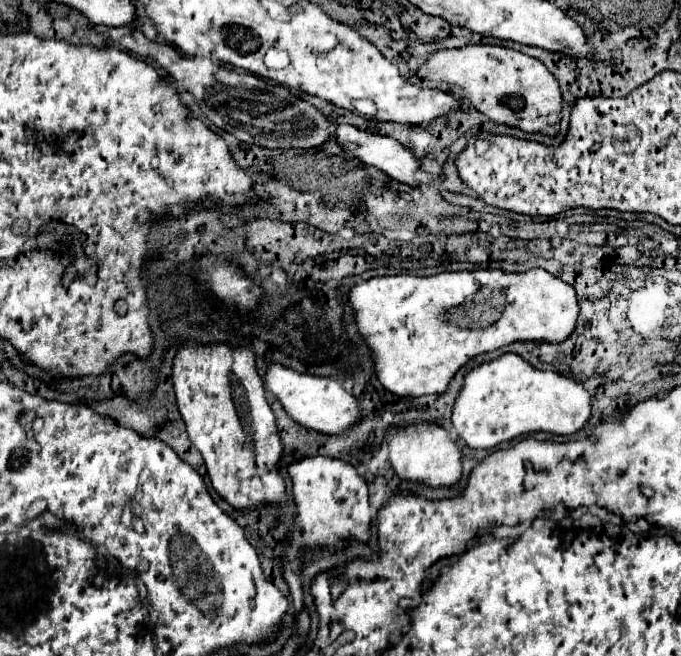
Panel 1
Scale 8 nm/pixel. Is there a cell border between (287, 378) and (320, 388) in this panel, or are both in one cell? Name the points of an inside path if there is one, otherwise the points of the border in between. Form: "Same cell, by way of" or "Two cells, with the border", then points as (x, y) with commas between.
Same cell, by way of (303, 387)

